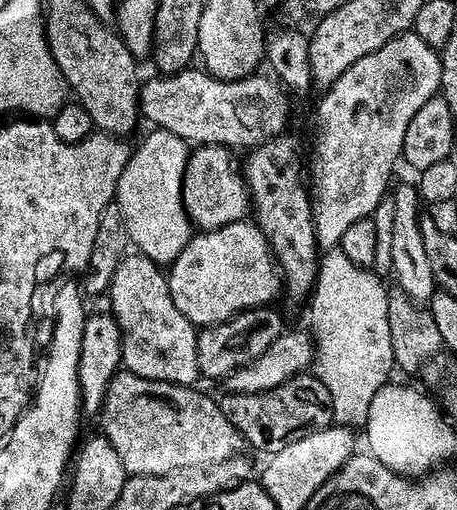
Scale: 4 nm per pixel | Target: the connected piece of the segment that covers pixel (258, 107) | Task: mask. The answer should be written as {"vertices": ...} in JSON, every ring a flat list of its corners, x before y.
{"vertices":[[189,66,184,68,180,72,174,72,171,74,156,74,153,75,153,80,145,79,140,86,140,114,146,121,149,120,152,126,157,129,164,129,172,135,176,135,178,138,187,141,192,146,223,146,229,150,237,150,236,148,244,148,243,150,251,150,260,143,261,140,271,140,272,137,281,135,285,131,284,128,288,124,288,97,289,93,285,91,283,87,271,75,265,74,253,74,251,76,244,76,240,80,220,80,211,72,205,70,200,66]]}

